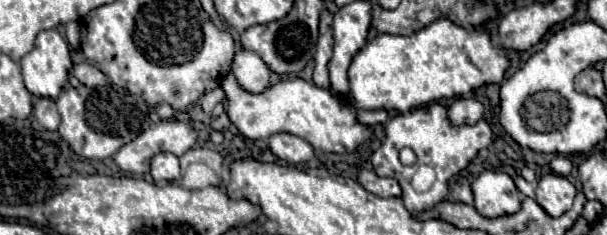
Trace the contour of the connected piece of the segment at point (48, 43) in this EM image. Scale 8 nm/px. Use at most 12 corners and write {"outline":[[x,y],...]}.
{"outline":[[41,30],[23,56],[25,88],[57,98],[71,50],[57,30]]}

